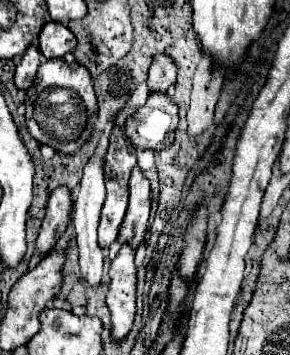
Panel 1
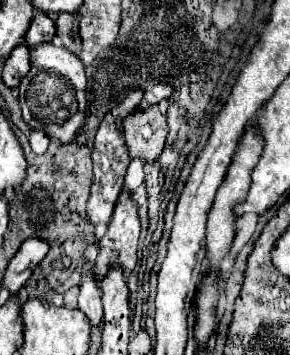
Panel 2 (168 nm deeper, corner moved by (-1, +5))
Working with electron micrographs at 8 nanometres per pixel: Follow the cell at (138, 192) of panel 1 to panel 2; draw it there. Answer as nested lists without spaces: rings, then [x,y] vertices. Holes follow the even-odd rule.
[[[128,190],[118,198],[118,208],[114,210],[108,232],[100,238],[100,254],[94,262],[94,274],[104,278],[112,266],[122,266],[124,270],[134,270],[136,248],[140,238],[140,218],[138,204],[132,200]]]

